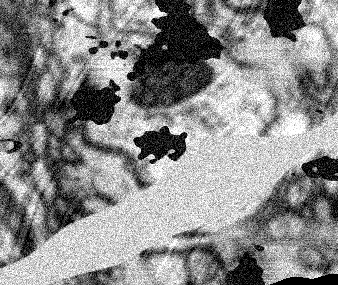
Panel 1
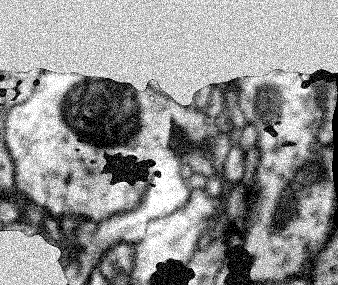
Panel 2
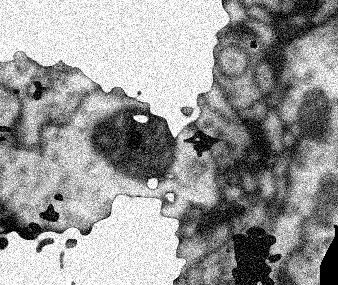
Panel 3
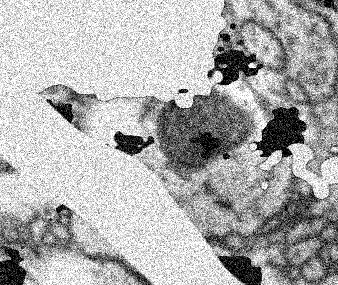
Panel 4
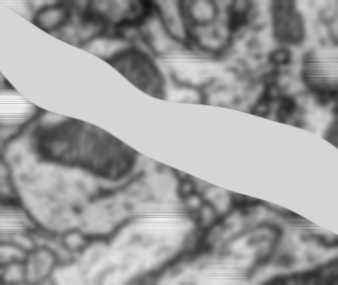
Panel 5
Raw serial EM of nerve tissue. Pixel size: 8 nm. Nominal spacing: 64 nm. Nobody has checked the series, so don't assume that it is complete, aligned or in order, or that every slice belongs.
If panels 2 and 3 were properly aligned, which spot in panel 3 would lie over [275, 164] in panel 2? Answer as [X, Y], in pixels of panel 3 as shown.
[314, 181]

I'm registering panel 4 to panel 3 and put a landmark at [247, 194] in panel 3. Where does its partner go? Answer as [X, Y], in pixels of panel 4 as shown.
[39, 222]

